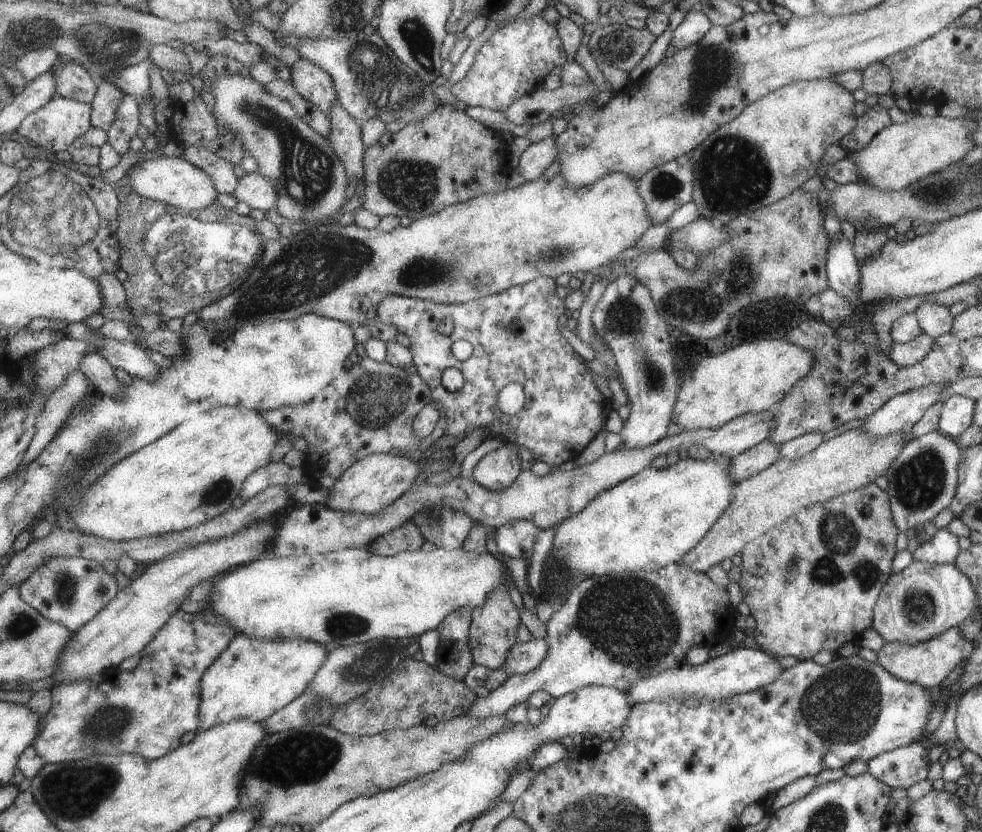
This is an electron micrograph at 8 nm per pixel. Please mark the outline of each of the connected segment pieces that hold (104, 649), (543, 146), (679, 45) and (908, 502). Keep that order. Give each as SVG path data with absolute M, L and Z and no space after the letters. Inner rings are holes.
M261 520L240 528L239 532L233 536L201 543L193 548L181 549L166 556L163 560L152 563L140 577L130 581L124 589L119 591L119 594L100 612L99 616L83 625L74 634L74 638L60 657L60 668L56 676L52 677L55 686L66 685L110 668L117 668L129 656L141 655L159 631L170 622L170 618L178 612L181 604L189 598L191 588L195 588L197 584L206 580L214 581L237 567L253 563L254 560L261 558L259 554L265 550L265 544L273 534L276 534L273 532L273 524Z
M547 136L539 142L529 144L519 156L515 171L525 182L538 178L553 163L555 148L553 138Z
M689 11L683 21L673 30L669 44L674 50L682 50L691 44L698 43L700 39L713 26L703 12Z
M938 430L927 432L920 438L909 440L899 455L885 470L887 500L891 506L895 525L904 533L923 522L929 522L953 499L957 486L957 466L960 450L953 439L943 436Z

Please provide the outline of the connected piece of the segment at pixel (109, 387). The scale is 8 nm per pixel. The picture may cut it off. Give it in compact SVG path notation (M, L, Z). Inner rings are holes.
M97 351L83 355L80 369L103 395L122 397L122 383L117 378L116 369Z

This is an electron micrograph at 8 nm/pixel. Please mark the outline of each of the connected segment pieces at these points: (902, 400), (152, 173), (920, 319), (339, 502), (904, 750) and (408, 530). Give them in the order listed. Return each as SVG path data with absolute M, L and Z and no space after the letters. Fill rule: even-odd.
M947 383L927 384L923 388L889 398L881 408L865 418L859 430L877 438L885 438L893 432L910 434L911 428L921 419L923 412L939 398L943 386L947 386Z
M173 149L166 152L164 157L134 164L127 170L126 177L131 180L131 186L137 196L183 208L183 211L199 211L201 208L207 208L216 202L220 194L215 190L213 178L205 170L197 168L183 156L175 156Z
M923 302L917 306L914 314L919 330L926 336L936 338L951 329L953 317L945 306Z
M371 453L354 462L329 488L329 496L323 505L338 511L373 514L382 510L390 502L397 499L411 488L419 476L419 461L409 460L400 456L383 453Z
M914 741L909 746L901 746L870 759L867 771L876 780L891 788L909 788L915 782L927 777L927 742Z
M411 521L400 524L396 529L374 538L367 544L367 550L380 557L390 557L401 551L411 552L419 549L423 536L418 525Z

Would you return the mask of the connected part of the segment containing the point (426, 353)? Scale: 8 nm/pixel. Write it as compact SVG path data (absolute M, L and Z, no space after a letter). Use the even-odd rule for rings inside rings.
M537 276L534 280L529 280L526 284L521 284L521 286L511 286L502 292L497 292L497 294L483 296L476 300L469 300L467 303L434 303L395 295L385 296L378 302L377 313L374 319L383 322L383 324L395 326L397 332L402 332L408 336L410 340L409 352L412 358L412 368L430 385L432 395L435 397L433 404L434 402L436 403L437 410L442 408L445 411L447 419L443 434L449 436L465 434L466 436L473 428L482 427L487 430L484 433L485 436L494 437L495 435L499 435L507 443L523 446L523 448L527 448L527 450L533 453L535 461L543 461L555 469L567 461L574 460L583 448L593 440L593 436L597 434L601 422L604 421L603 412L605 412L605 406L603 406L603 403L605 403L605 398L597 392L597 388L593 388L593 384L591 384L591 371L585 367L585 360L583 361L577 353L573 352L573 348L569 346L569 342L557 332L557 318L559 318L559 314L566 314L566 308L563 298L555 296L555 288L557 288L557 284L555 284L553 278ZM509 383L517 383L522 386L525 397L523 406L519 412L503 416L505 422L493 422L493 400L497 398L497 393L501 390L501 387Z

